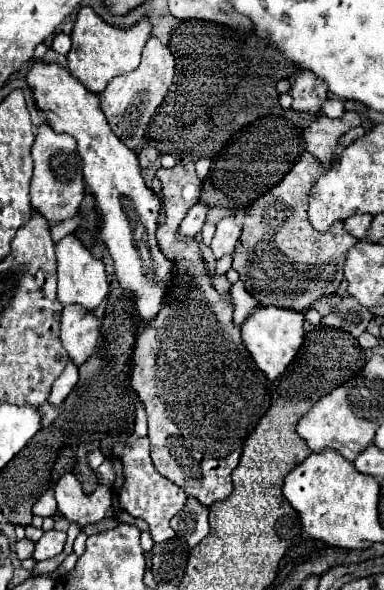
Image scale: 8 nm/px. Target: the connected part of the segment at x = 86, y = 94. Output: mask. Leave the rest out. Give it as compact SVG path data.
M35 62L29 72L27 72L27 84L33 92L35 104L39 108L39 112L45 114L47 124L55 130L55 132L63 132L69 134L77 140L77 152L83 158L83 176L85 182L91 186L99 210L103 214L103 242L111 254L111 258L115 260L115 272L119 278L119 284L123 290L131 292L135 296L135 304L137 304L137 312L141 320L153 320L155 314L161 308L163 296L167 292L167 288L173 284L173 262L169 258L165 258L155 242L155 230L157 230L157 220L159 220L159 208L161 202L159 198L153 194L153 190L149 190L143 182L141 176L141 168L137 162L137 154L133 150L129 150L109 128L103 112L99 110L99 98L95 94L91 94L91 90L87 90L83 84L79 84L77 78L73 78L73 74L57 64L43 64L43 62Z

